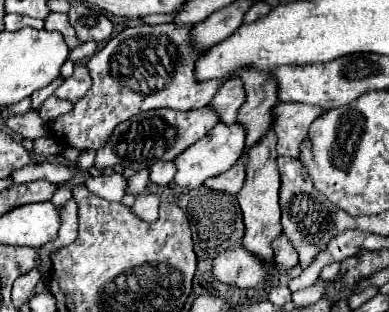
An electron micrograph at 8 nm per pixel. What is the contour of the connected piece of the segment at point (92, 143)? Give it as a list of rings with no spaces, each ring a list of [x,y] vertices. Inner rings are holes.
[[[174,23],[140,25],[126,27],[114,39],[110,39],[88,61],[92,89],[80,101],[76,101],[72,113],[48,121],[50,135],[74,149],[96,151],[100,145],[104,145],[104,141],[108,141],[118,123],[138,113],[162,107],[174,111],[206,107],[224,81],[196,83],[194,61],[200,57],[200,51],[196,51],[190,43],[190,29],[192,27],[176,27]]]

